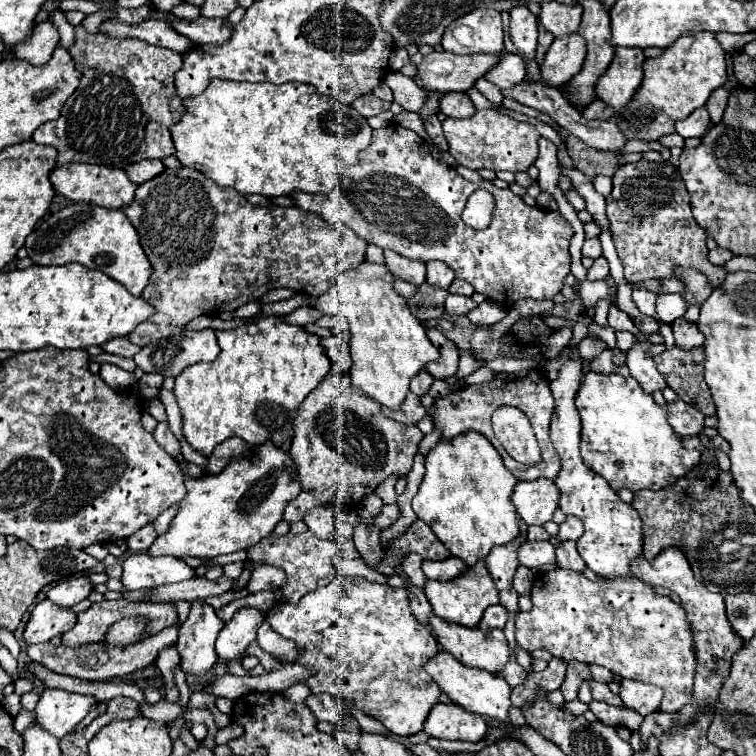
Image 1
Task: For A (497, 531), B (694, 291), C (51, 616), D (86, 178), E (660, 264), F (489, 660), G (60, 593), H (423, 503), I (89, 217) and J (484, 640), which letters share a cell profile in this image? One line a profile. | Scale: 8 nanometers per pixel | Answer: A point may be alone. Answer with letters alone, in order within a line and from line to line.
A H
B
C
D
E
F J
G
I

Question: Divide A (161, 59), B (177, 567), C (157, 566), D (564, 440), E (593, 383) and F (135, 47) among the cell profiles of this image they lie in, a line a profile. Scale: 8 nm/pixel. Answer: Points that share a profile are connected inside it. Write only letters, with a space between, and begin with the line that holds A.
A F
B C
D
E

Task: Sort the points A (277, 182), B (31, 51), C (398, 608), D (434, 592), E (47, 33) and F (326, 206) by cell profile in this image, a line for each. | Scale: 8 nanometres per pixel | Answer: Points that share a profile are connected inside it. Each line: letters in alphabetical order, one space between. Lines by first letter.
A
B E
C
D
F

